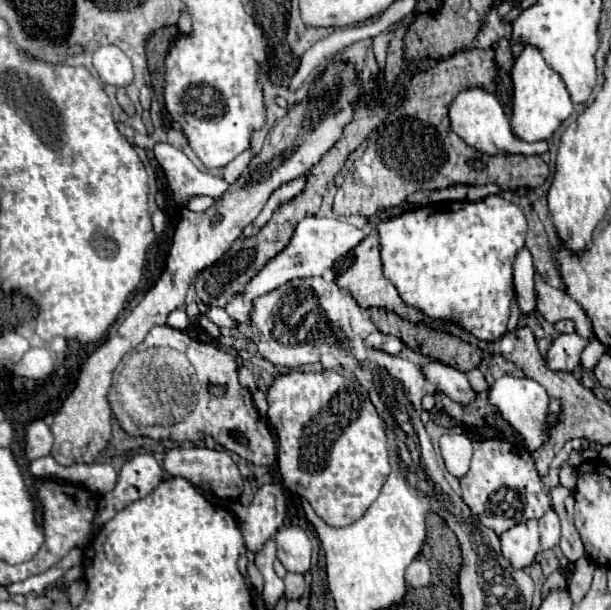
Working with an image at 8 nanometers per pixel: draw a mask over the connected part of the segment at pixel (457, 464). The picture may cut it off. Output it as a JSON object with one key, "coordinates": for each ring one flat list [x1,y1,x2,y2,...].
{"coordinates":[[446,434,440,438,440,452,446,462,446,468,452,476,464,478,470,470,472,444,462,434]]}

